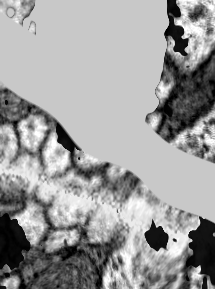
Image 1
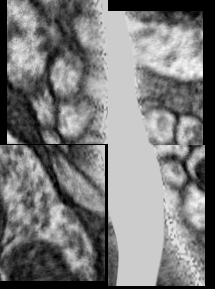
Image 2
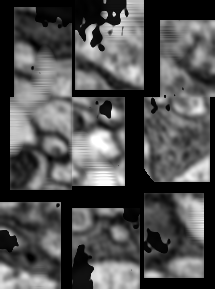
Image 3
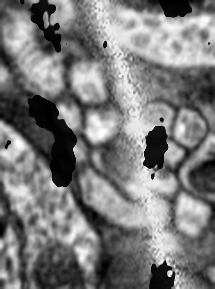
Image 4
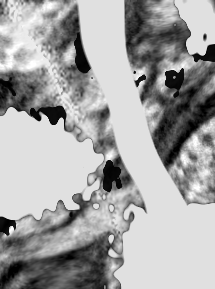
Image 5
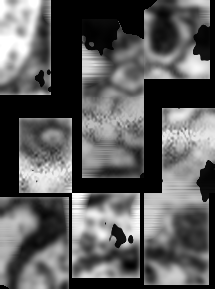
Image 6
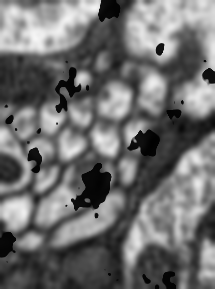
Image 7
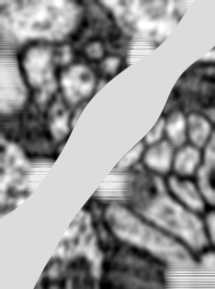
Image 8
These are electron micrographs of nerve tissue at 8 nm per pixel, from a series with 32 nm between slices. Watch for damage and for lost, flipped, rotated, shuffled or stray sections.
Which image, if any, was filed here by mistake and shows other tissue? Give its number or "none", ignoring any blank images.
none

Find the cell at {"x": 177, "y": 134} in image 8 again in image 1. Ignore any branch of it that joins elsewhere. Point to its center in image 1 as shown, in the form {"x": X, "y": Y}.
{"x": 33, "y": 129}

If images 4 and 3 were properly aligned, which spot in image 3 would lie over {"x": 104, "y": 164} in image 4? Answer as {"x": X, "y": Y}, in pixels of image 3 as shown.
{"x": 74, "y": 113}

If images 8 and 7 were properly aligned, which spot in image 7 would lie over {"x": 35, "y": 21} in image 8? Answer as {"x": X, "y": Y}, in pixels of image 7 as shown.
{"x": 147, "y": 45}

